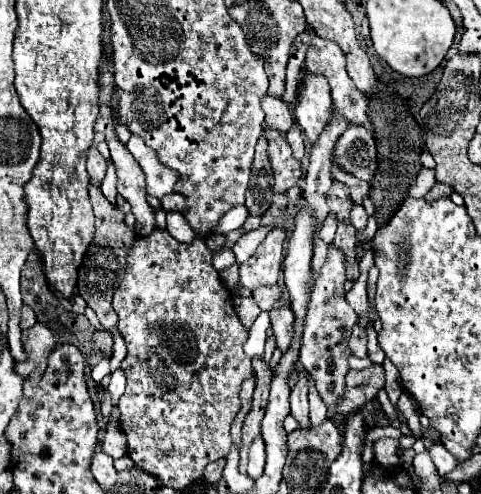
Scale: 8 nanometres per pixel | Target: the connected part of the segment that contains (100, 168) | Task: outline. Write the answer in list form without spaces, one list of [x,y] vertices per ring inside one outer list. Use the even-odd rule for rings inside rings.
[[[91,147],[91,149],[87,151],[87,171],[89,171],[91,181],[95,181],[97,185],[101,185],[103,175],[105,175],[105,167],[107,167],[105,157],[99,153],[97,147]]]

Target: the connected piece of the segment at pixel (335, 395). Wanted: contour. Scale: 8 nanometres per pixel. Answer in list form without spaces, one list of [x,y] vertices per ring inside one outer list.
[[[329,245],[327,261],[323,269],[319,271],[317,283],[313,287],[313,295],[309,301],[309,311],[305,319],[305,329],[303,329],[303,339],[301,339],[301,363],[303,367],[313,375],[317,383],[317,391],[323,397],[329,417],[335,417],[335,403],[343,395],[345,387],[345,375],[349,371],[347,367],[347,357],[351,355],[347,347],[347,339],[351,335],[351,327],[357,321],[357,313],[351,309],[351,305],[345,299],[345,285],[347,275],[345,275],[345,253],[333,245]]]

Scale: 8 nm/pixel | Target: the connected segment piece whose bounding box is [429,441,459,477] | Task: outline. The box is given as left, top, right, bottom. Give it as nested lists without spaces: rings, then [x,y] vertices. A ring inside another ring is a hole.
[[[439,441],[431,445],[429,455],[431,455],[431,459],[433,459],[433,463],[435,463],[435,467],[441,477],[445,477],[459,465],[459,461],[455,459],[455,455],[451,455]]]

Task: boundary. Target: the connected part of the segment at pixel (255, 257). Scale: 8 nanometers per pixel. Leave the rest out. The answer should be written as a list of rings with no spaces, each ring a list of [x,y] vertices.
[[[271,229],[257,251],[239,267],[239,283],[249,291],[263,285],[275,285],[283,265],[283,241],[285,229]]]

